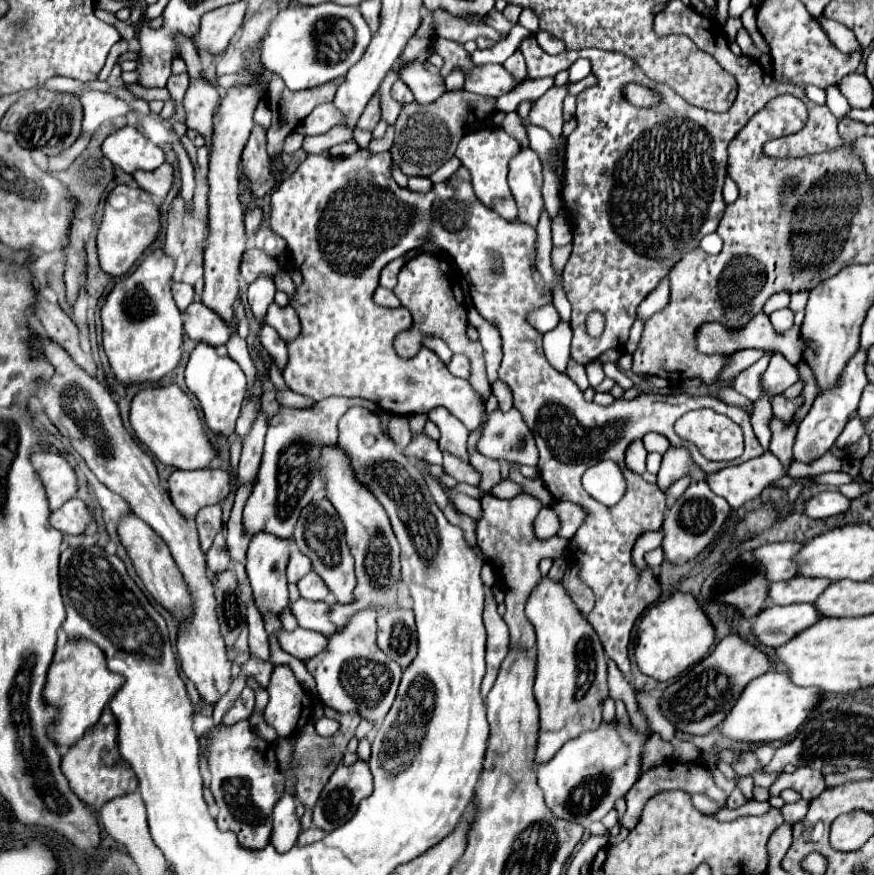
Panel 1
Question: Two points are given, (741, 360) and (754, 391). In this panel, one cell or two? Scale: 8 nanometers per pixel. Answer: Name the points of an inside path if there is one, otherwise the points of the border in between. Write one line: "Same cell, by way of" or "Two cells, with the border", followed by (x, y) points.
Two cells, with the border (733, 381), (735, 377), (738, 377), (738, 374), (740, 374), (740, 372), (748, 369), (750, 366), (758, 362), (760, 358), (765, 356), (765, 351)

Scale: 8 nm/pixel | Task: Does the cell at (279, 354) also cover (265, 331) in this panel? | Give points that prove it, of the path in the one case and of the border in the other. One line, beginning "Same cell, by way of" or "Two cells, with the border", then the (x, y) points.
Same cell, by way of (275, 351)

